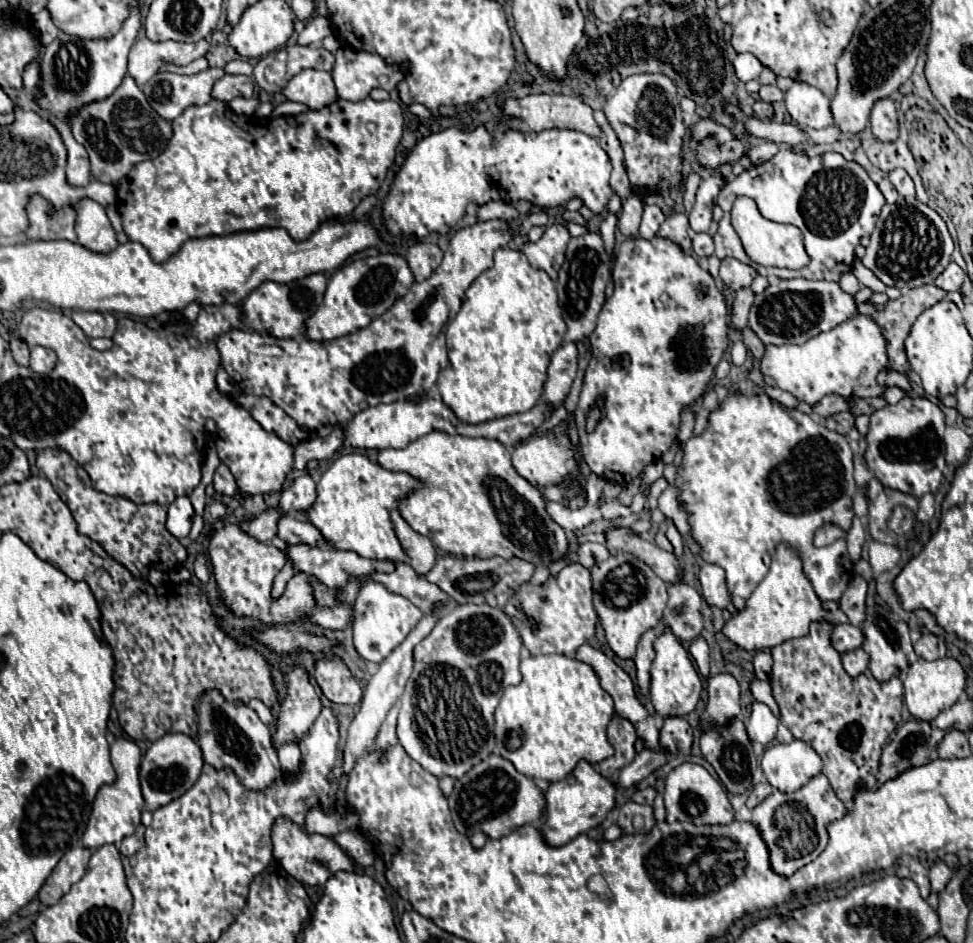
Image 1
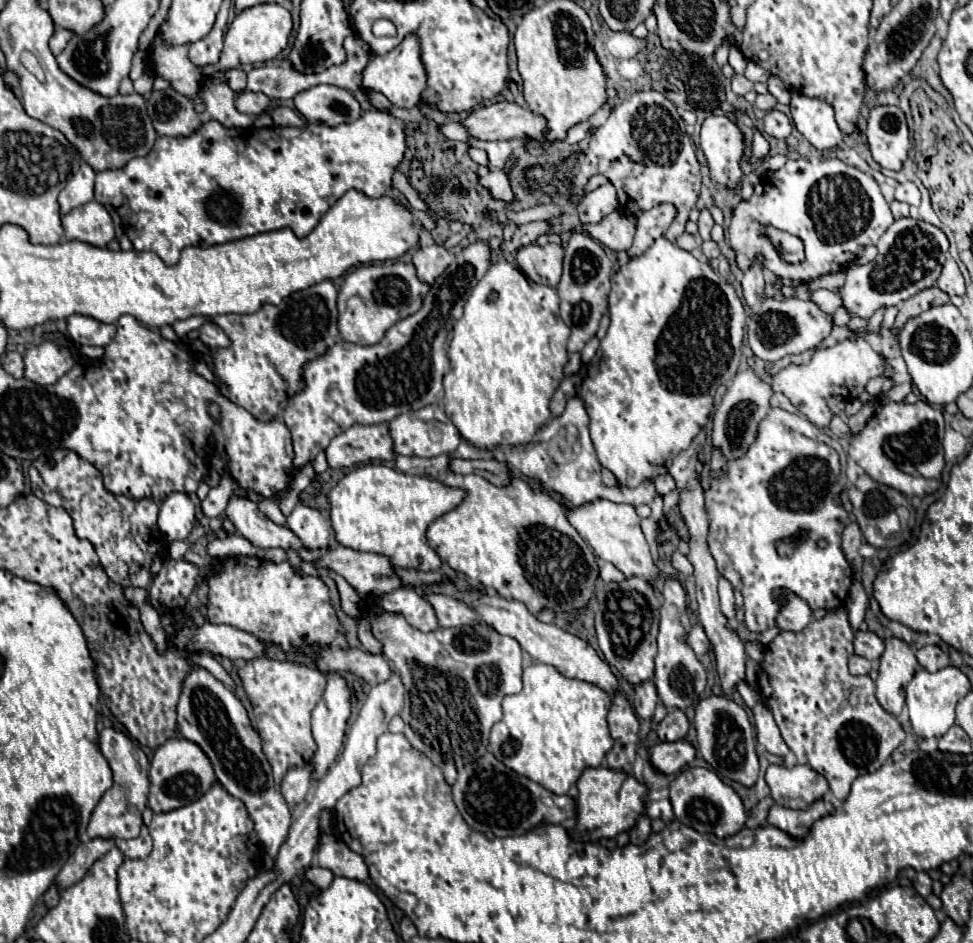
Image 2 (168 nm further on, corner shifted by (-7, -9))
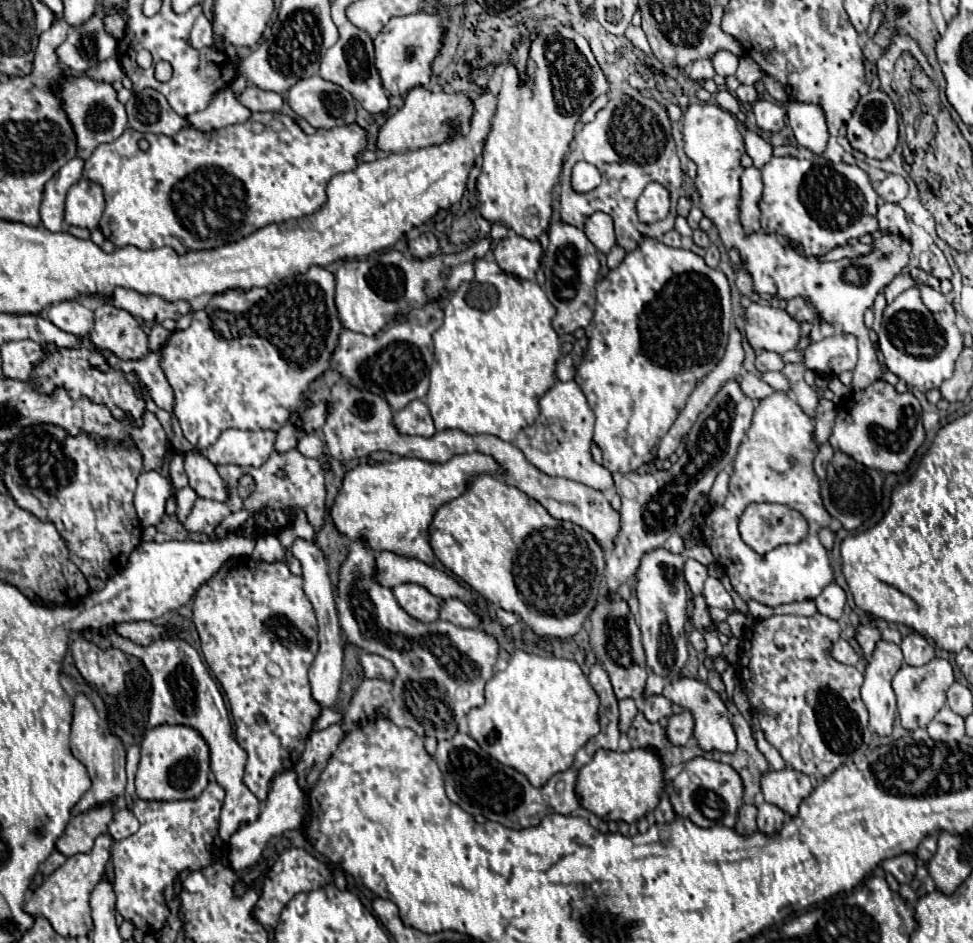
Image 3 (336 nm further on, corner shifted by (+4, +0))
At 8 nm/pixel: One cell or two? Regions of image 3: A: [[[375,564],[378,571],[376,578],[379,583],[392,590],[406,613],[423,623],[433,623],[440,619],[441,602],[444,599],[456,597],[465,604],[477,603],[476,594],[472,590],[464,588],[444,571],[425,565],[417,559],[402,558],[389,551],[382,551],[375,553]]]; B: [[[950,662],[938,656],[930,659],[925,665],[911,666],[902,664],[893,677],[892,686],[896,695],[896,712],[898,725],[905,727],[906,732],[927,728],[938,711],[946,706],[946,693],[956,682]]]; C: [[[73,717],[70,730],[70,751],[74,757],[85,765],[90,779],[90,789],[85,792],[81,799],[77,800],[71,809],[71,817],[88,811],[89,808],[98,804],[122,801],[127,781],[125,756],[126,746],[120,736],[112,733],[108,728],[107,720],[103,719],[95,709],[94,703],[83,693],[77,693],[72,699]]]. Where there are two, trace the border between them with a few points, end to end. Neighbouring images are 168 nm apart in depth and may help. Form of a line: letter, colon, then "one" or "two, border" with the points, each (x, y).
A: two, border (392, 590), (403, 582), (416, 582), (422, 584), (442, 599)
B: one
C: one

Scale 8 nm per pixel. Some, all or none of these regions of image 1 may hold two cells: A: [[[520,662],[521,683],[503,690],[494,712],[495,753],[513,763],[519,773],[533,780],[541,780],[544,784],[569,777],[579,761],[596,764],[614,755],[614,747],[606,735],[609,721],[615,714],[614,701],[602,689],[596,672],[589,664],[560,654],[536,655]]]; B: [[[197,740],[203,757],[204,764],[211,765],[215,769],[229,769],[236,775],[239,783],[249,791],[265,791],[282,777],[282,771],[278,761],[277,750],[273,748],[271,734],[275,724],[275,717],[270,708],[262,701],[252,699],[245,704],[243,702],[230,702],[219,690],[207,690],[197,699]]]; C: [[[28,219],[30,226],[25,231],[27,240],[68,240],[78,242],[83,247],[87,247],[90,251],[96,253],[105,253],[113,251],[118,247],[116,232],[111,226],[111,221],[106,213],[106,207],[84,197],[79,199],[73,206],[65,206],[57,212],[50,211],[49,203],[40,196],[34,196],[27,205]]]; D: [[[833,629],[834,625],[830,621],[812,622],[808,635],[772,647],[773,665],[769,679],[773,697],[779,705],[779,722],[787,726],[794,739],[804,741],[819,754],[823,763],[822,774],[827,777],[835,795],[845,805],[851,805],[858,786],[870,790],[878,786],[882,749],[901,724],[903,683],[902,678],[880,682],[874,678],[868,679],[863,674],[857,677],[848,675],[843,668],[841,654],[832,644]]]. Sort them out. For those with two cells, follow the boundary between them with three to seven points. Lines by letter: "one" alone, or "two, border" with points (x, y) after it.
A: one
B: two, border (247, 705), (262, 722), (272, 727)
C: two, border (73, 206), (72, 208), (75, 213), (73, 228), (78, 241)
D: one

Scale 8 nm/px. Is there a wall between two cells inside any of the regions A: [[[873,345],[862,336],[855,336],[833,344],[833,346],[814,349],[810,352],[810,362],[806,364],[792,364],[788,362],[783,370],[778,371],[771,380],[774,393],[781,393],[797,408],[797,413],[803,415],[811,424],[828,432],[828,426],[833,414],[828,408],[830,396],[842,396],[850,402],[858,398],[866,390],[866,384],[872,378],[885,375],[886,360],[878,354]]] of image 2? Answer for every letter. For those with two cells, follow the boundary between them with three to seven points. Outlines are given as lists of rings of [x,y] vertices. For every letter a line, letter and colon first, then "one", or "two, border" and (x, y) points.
A: one

